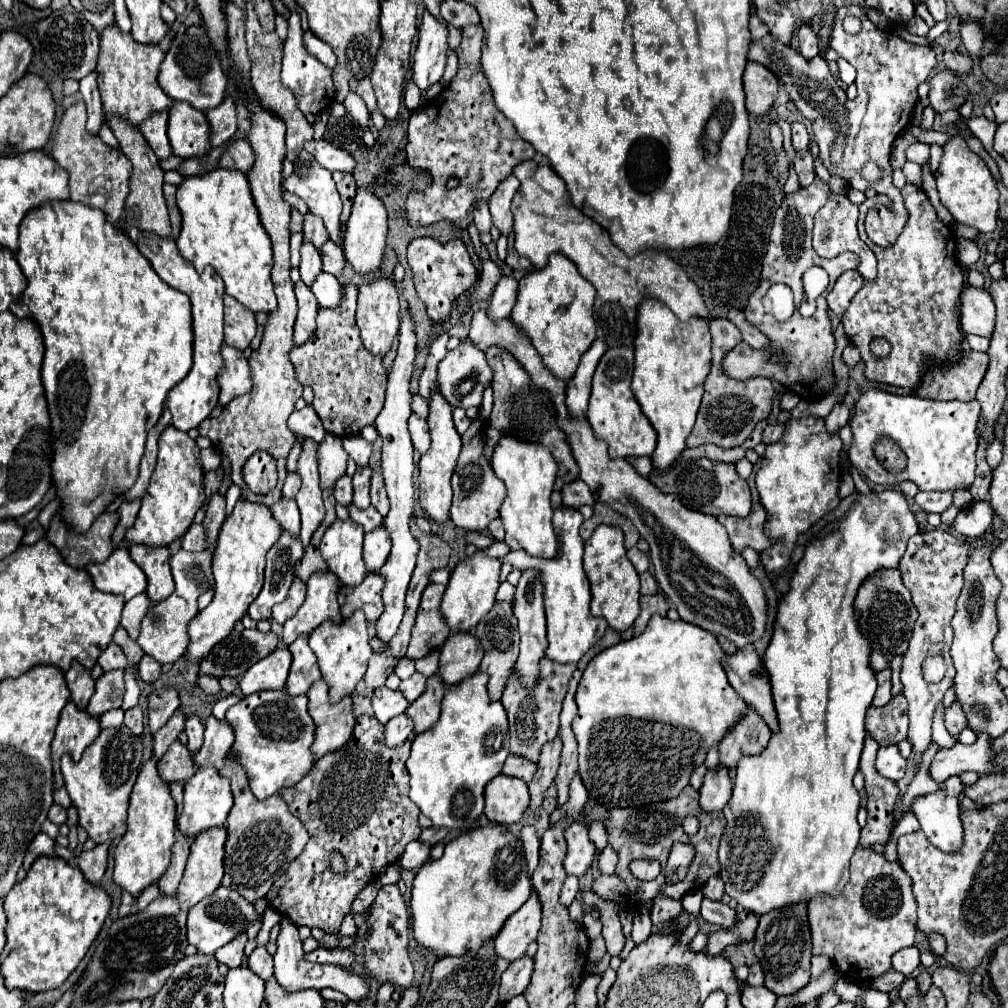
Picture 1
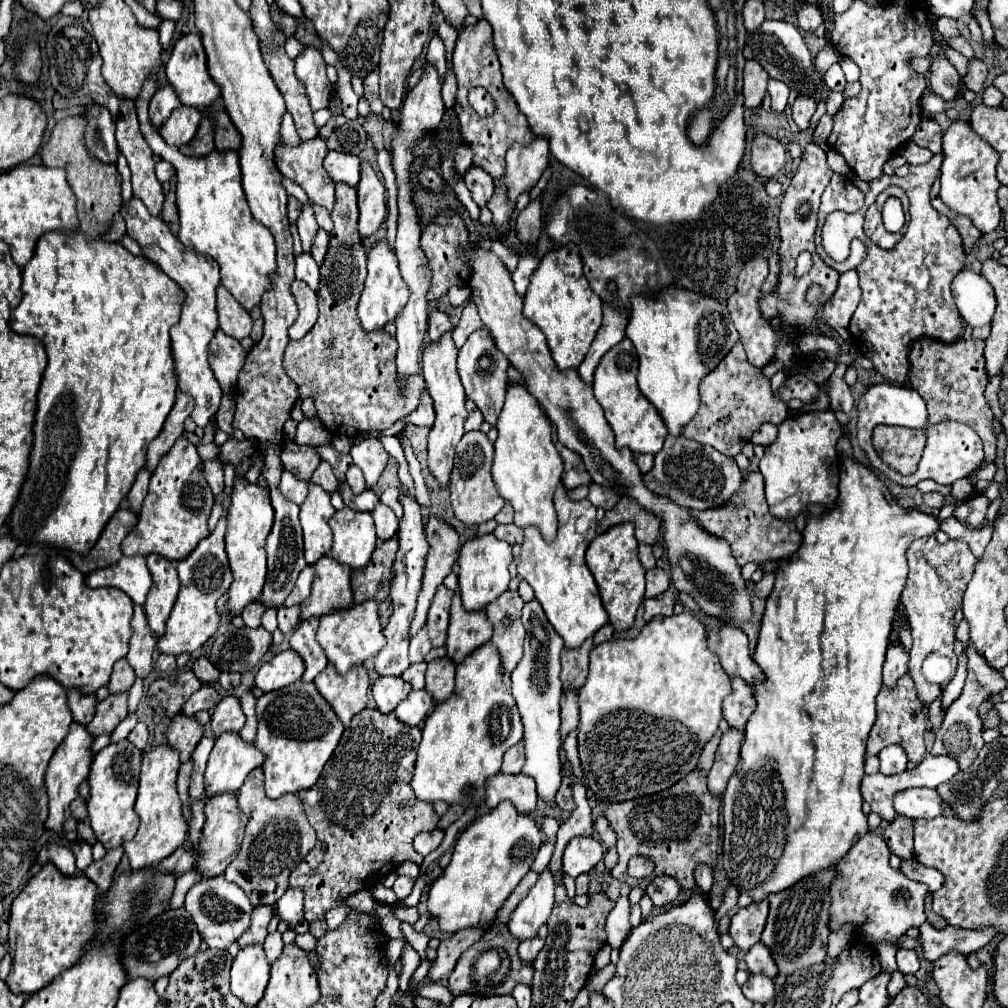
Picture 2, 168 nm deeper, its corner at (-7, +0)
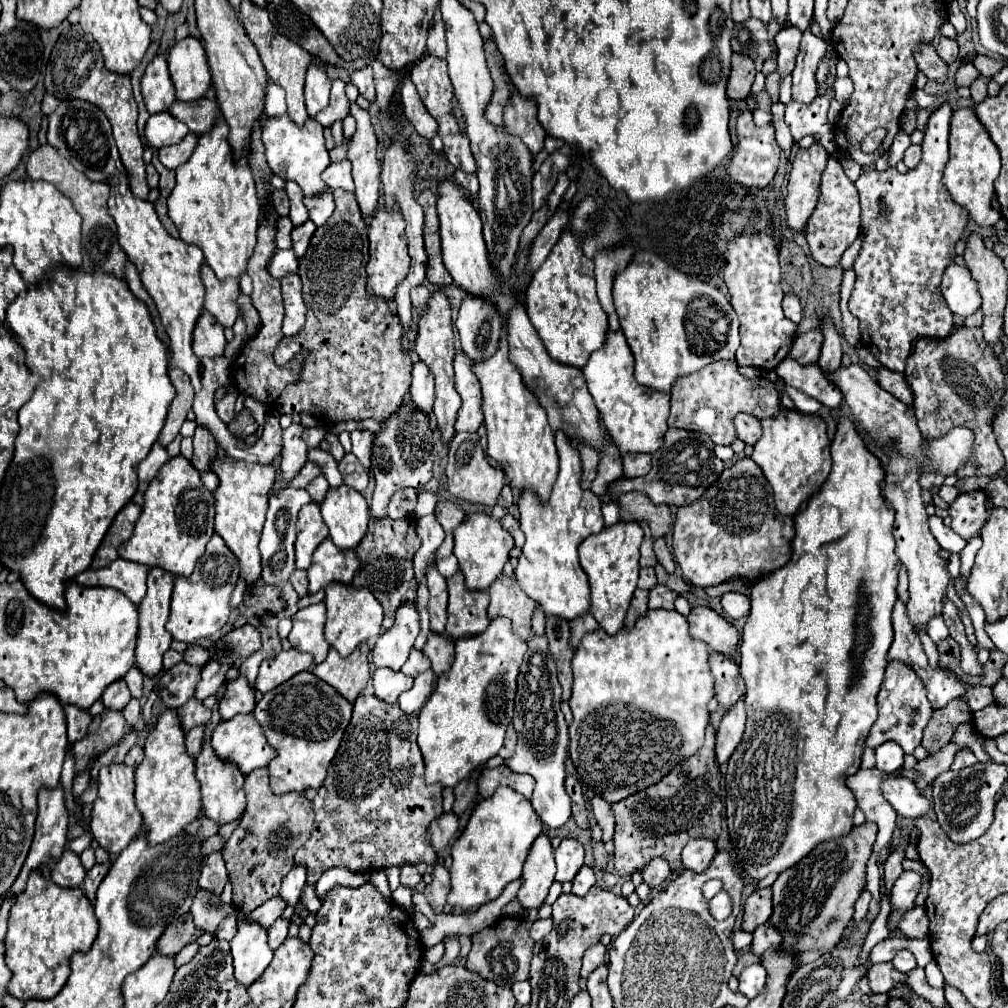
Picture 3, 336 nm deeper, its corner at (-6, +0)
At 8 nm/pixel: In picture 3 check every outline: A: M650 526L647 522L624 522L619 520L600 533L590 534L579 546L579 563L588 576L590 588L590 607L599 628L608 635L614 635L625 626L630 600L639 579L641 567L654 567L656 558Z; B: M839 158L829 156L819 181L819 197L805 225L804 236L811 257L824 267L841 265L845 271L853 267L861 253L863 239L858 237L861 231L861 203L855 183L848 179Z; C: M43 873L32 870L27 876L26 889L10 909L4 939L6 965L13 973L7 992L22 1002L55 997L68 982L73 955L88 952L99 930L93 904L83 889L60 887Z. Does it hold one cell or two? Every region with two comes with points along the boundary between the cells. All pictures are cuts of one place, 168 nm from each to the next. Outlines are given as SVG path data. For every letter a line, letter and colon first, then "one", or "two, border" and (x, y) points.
A: two, border (639, 522), (642, 530), (642, 540), (638, 550), (638, 563), (641, 566)
B: two, border (857, 236), (843, 251), (839, 260), (840, 263)
C: one

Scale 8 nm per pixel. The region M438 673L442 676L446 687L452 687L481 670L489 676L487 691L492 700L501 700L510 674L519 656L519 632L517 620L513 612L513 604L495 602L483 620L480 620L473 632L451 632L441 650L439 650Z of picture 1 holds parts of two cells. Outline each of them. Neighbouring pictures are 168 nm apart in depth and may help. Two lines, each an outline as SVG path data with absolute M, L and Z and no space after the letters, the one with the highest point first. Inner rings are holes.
M508 601L495 602L492 609L486 613L483 620L480 620L473 632L484 648L479 670L489 676L487 691L492 700L501 700L505 691L505 684L507 684L510 674L513 673L519 656L519 632L517 632L517 620L513 612L513 604L509 604Z
M451 632L439 652L438 673L448 688L479 670L484 648L474 632Z

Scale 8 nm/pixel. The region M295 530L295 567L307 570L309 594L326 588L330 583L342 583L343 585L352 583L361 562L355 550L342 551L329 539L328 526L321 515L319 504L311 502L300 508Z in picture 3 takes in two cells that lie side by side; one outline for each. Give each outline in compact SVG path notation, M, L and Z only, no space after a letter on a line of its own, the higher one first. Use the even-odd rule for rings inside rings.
M311 502L300 508L295 530L295 567L307 570L311 565L315 549L324 539L329 538L328 526L321 515L319 504Z
M324 539L315 549L307 569L309 594L326 588L330 583L351 584L360 563L355 550L342 551L331 539Z

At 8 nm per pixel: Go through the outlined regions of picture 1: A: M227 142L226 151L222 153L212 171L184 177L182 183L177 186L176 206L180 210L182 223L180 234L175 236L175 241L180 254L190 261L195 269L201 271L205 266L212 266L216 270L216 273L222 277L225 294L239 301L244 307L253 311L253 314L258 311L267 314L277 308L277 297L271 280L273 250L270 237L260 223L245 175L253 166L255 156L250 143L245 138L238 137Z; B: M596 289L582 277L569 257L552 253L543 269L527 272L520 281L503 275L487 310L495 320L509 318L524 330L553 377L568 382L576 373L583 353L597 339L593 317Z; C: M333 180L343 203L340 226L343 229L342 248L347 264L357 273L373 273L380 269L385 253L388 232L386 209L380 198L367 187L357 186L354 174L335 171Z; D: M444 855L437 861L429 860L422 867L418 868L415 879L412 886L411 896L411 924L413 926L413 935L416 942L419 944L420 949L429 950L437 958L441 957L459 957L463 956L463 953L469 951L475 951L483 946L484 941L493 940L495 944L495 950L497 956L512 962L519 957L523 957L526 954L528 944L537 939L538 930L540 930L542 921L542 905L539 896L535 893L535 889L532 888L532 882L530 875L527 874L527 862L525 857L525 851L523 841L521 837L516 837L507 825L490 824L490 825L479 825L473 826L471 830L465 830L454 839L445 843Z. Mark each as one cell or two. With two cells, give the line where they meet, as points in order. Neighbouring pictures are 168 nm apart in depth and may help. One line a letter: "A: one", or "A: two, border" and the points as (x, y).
A: two, border (216, 165), (224, 168), (233, 168), (244, 174)
B: two, border (519, 281), (516, 298), (509, 318)
C: two, border (357, 186), (350, 207), (350, 213), (343, 229)
D: two, border (532, 888), (525, 901), (503, 923), (498, 934), (492, 939)

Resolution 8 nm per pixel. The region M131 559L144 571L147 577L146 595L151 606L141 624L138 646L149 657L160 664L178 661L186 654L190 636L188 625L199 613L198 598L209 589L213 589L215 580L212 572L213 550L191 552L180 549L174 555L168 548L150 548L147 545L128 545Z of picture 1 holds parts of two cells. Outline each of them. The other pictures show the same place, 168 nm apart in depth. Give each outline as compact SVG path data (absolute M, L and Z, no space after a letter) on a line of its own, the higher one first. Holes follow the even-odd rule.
M128 545L131 559L147 577L146 595L151 604L164 601L175 589L168 548L150 548L147 545Z
M205 548L205 551L191 552L180 549L169 558L169 564L175 589L164 601L151 604L141 624L141 633L138 636L138 646L149 657L153 657L160 664L178 661L186 654L190 636L188 625L199 613L198 598L209 589L213 589L215 580L212 572L213 550Z

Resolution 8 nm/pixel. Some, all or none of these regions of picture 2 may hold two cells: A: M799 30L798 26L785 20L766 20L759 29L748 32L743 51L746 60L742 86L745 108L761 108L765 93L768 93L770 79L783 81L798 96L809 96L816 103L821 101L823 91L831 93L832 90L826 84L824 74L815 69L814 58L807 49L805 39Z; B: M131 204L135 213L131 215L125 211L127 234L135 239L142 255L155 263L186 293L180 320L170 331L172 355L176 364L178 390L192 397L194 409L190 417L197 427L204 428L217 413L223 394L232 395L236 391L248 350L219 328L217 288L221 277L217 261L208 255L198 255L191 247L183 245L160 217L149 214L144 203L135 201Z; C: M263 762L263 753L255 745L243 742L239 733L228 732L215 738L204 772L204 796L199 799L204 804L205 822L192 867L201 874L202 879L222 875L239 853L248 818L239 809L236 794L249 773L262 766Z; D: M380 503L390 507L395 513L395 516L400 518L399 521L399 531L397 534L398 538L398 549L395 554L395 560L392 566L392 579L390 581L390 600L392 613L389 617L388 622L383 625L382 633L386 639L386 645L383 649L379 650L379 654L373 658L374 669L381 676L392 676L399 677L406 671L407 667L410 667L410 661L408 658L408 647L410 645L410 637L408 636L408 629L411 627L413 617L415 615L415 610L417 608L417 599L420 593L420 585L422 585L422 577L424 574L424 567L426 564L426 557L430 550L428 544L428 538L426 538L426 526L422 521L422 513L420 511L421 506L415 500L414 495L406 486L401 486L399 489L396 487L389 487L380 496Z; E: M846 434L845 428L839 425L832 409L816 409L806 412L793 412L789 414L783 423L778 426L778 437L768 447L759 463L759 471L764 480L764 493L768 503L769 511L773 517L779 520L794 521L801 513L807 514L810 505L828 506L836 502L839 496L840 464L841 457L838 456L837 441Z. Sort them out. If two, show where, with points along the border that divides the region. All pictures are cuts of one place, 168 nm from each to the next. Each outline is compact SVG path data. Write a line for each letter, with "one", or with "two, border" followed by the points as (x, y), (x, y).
A: two, border (746, 60), (754, 59), (770, 78)
B: two, border (219, 329), (210, 340), (207, 349), (207, 359), (208, 365), (223, 393)
C: two, border (235, 795), (231, 792), (224, 792), (209, 799), (204, 804)
D: two, border (398, 489), (398, 501), (402, 508), (401, 517)
E: one

